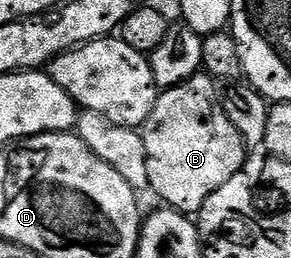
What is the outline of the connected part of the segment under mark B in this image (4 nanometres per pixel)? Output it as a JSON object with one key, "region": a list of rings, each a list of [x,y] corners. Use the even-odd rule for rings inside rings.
{"region":[[[198,73],[192,79],[179,83],[177,87],[161,90],[156,97],[156,104],[150,117],[142,128],[146,147],[146,166],[149,174],[149,188],[157,195],[161,204],[174,211],[182,211],[185,215],[195,216],[202,205],[210,197],[210,193],[218,193],[230,177],[241,174],[244,168],[246,148],[238,129],[230,125],[230,117],[220,104],[220,87],[217,80],[207,73]]]}

